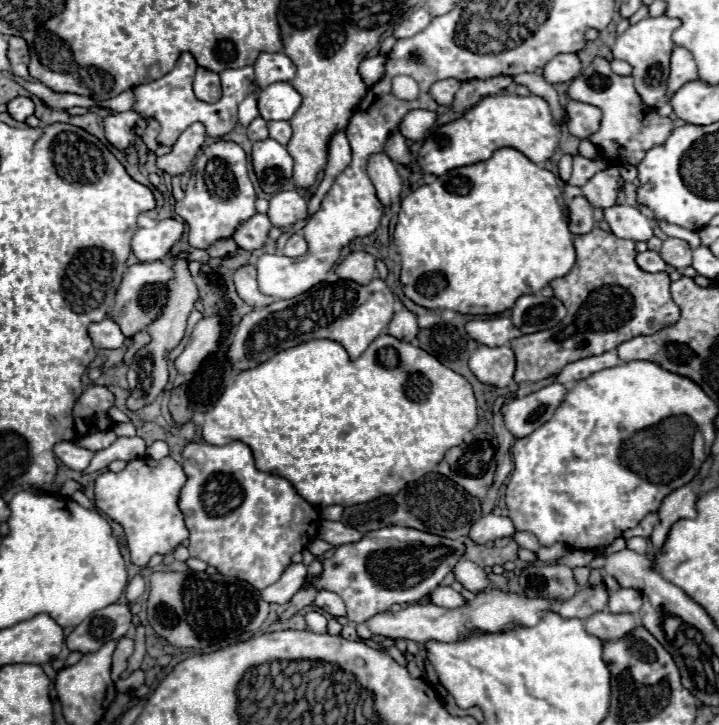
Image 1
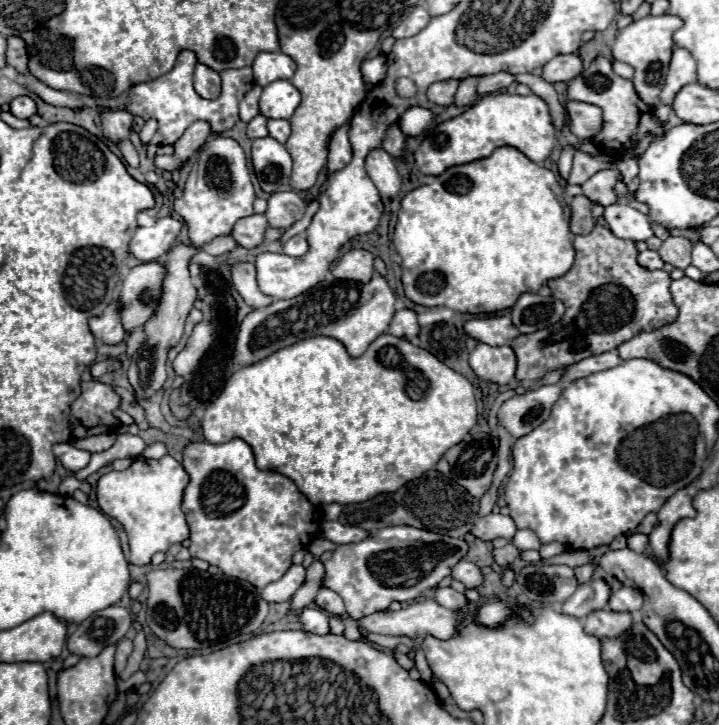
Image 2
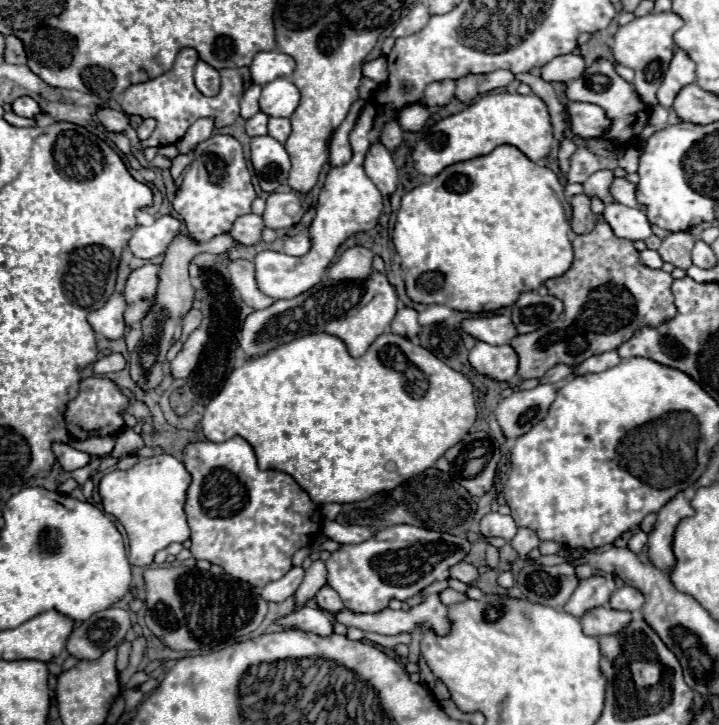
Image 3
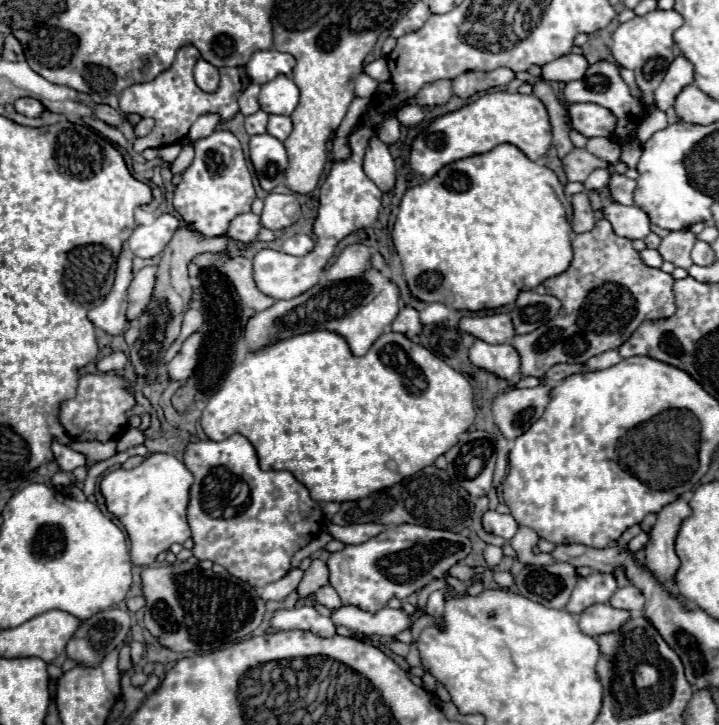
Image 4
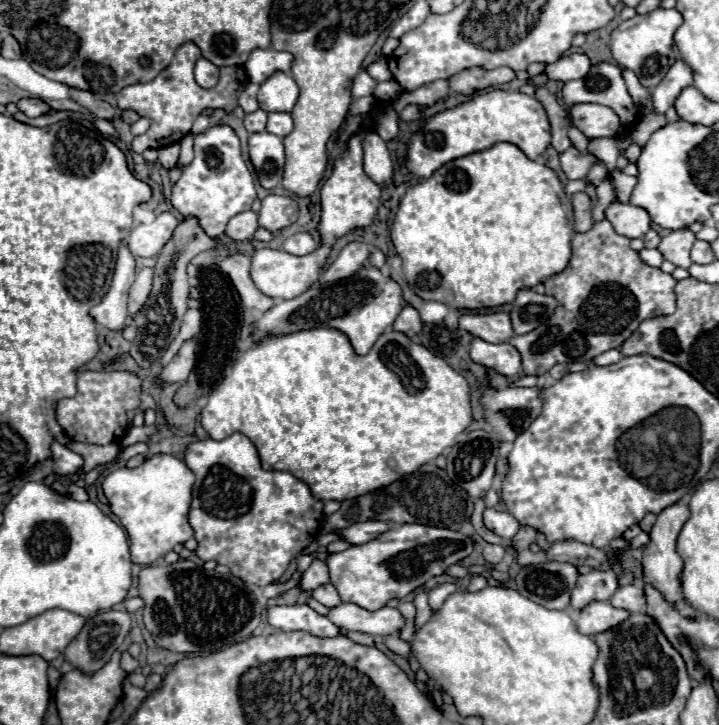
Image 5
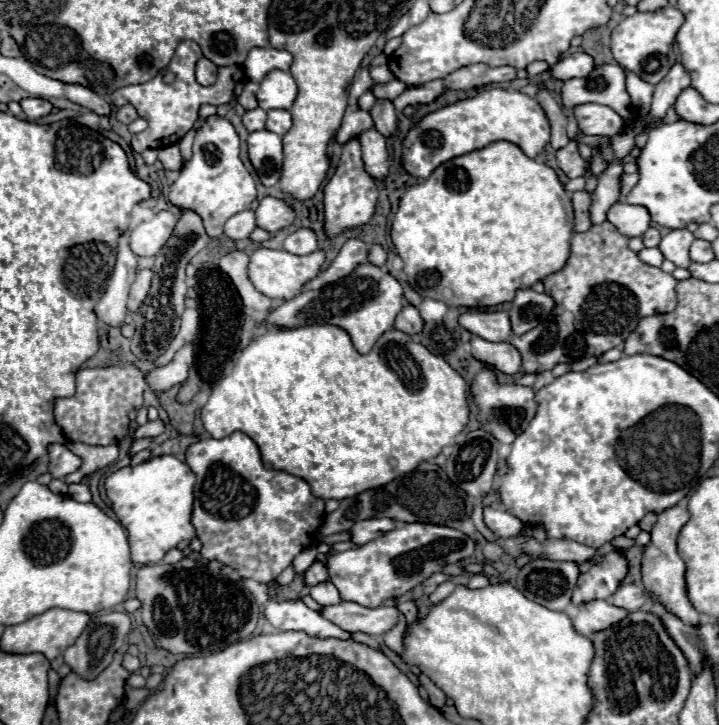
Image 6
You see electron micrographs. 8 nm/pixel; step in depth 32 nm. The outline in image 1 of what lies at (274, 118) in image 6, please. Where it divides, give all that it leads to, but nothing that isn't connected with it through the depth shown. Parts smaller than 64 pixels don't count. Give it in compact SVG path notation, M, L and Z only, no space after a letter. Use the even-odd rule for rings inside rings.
M280 120L280 122L268 122L268 130L270 130L270 138L280 142L282 146L286 146L290 142L290 138L292 138L292 128L284 120Z

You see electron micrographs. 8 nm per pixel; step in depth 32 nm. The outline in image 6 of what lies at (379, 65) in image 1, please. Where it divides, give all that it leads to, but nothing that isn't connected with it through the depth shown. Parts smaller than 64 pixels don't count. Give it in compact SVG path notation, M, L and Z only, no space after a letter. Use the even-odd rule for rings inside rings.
M386 64L370 68L370 76L372 76L372 80L374 80L374 82L390 82L390 80L394 78L394 76L392 76L392 72L388 70L388 66L386 66Z

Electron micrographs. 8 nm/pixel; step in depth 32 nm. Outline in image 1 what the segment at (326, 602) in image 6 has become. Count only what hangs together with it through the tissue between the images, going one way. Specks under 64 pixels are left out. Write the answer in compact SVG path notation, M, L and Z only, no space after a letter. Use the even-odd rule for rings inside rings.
M320 590L314 598L314 606L322 608L324 612L328 612L334 618L344 618L346 616L346 604L340 596L336 596L334 592L328 590Z

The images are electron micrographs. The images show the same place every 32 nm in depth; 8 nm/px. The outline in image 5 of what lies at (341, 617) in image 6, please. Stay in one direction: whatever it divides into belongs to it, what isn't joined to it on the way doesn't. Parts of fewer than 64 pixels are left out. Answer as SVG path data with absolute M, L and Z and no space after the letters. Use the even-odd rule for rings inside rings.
M340 604L336 608L330 608L328 618L346 630L358 630L370 636L388 636L396 634L404 628L406 618L396 608L380 608L376 612L364 610L356 604Z

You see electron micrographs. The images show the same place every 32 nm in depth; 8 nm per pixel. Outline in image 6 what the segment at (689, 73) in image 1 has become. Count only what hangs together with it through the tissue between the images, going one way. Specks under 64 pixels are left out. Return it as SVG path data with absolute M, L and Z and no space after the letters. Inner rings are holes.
M676 62L670 72L664 76L664 80L660 80L660 84L656 84L656 90L654 90L654 98L652 98L652 110L650 110L650 116L654 120L658 118L664 118L666 110L676 102L676 98L680 96L680 92L684 88L690 86L690 74L688 70Z

